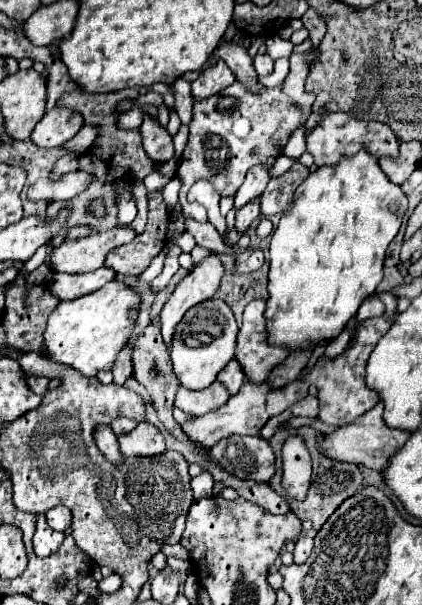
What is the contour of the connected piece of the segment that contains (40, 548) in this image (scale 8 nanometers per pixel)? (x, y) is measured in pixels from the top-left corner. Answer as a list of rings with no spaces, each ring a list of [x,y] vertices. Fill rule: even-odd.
[[[36,515],[36,531],[34,531],[34,551],[38,557],[52,555],[60,543],[64,541],[64,533],[58,533],[48,527],[44,515]]]

